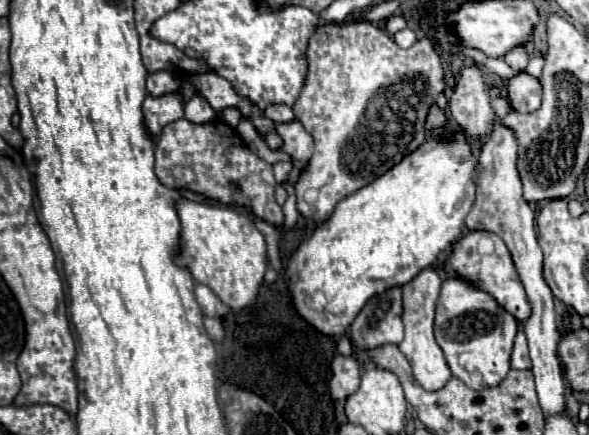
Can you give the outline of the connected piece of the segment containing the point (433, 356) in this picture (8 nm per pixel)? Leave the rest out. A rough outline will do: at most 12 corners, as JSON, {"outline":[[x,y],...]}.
{"outline":[[424,269],[402,287],[404,341],[416,381],[440,389],[450,377],[434,341],[440,277]]}

